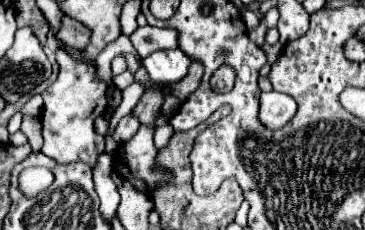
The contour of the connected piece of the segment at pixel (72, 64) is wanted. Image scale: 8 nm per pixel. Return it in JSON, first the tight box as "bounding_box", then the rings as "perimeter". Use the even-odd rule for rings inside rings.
{"bounding_box":[42,50,108,168],"perimeter":[[[62,50],[56,52],[56,60],[60,64],[58,80],[42,92],[42,152],[58,164],[84,162],[94,168],[98,164],[98,156],[104,152],[104,136],[98,136],[98,132],[94,130],[94,120],[108,110],[106,86],[96,80],[96,70],[92,64],[84,64],[74,58],[64,58]]]}

